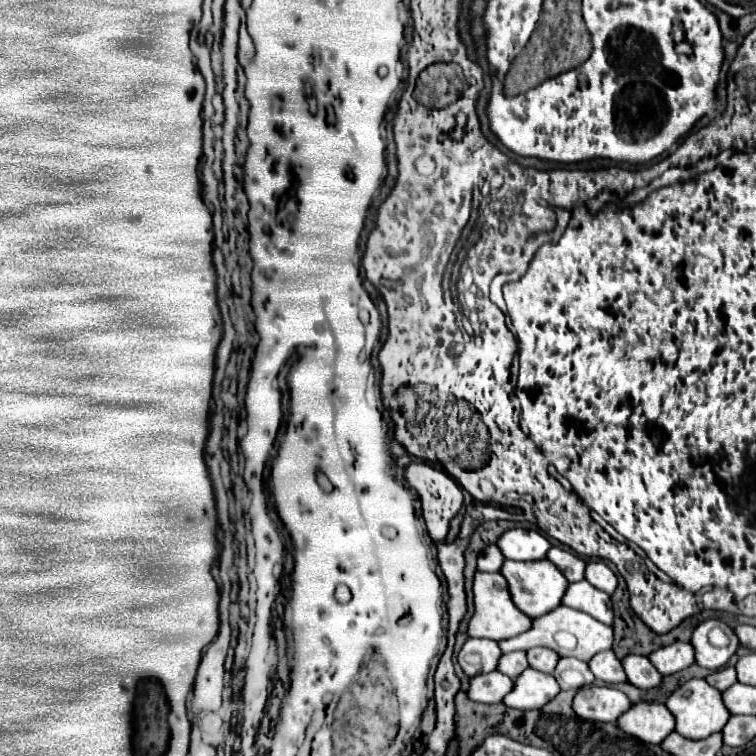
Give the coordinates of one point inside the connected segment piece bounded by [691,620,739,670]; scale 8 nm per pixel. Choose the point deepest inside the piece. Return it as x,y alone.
708,656

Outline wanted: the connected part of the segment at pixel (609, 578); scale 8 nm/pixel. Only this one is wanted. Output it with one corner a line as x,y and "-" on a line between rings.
587,562
587,566
585,566
585,580
589,584
593,584
595,588
607,592
607,594
613,594
613,590
617,588
615,574
603,562

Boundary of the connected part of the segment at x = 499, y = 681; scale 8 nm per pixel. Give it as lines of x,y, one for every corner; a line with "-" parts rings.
497,670
489,674
481,674
471,678
469,682
469,700
481,704
497,704
505,698
505,694
513,688
513,680

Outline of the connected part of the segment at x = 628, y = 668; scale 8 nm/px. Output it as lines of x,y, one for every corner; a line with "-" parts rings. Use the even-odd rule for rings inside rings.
625,656
621,660
627,680
631,684
635,684
641,690
649,690
661,684
661,674
657,672
657,668
649,662
647,656

